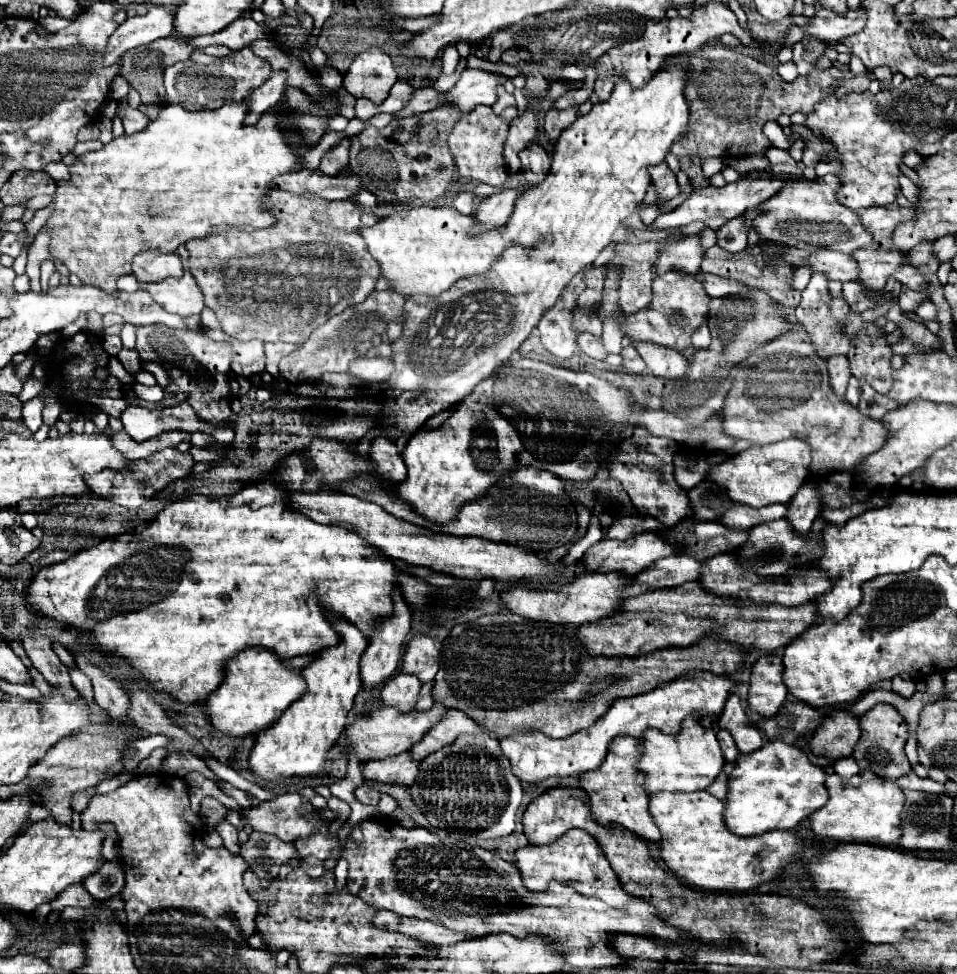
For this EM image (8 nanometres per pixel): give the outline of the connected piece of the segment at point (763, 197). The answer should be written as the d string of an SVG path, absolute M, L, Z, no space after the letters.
M739 179L735 183L729 183L725 187L705 187L705 189L695 189L675 211L663 213L653 221L653 229L677 229L683 225L689 225L693 221L703 221L711 229L719 229L723 223L727 223L733 217L743 215L747 209L757 207L759 203L767 201L773 197L779 187L783 187L785 181L781 179L767 179L767 181L753 181L753 179Z

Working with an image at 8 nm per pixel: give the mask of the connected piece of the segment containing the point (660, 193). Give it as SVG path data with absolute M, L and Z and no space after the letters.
M667 163L649 167L649 177L651 177L651 185L655 187L655 193L657 193L657 203L667 203L679 195L677 179L675 179L673 171L667 167Z

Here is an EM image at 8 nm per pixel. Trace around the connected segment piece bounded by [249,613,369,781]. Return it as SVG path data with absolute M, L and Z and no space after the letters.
M331 613L329 621L337 631L341 643L319 651L315 659L301 669L301 677L307 683L303 697L289 705L287 711L271 727L259 731L257 735L249 763L253 775L261 779L281 781L289 777L319 773L327 763L327 751L335 745L337 737L347 725L347 713L351 711L355 697L361 691L359 659L369 645L369 637L357 631L353 623L341 619L341 615Z

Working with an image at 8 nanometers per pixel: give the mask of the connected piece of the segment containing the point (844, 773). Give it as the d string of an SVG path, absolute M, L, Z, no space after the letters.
M845 757L845 759L835 761L835 763L833 763L833 769L835 769L835 773L837 773L839 777L843 777L843 779L849 779L849 777L853 777L853 775L859 773L859 767L857 767L857 763L855 763L853 757Z

